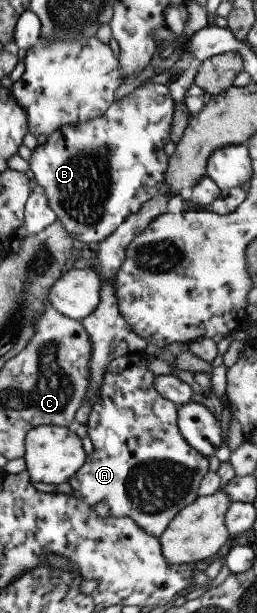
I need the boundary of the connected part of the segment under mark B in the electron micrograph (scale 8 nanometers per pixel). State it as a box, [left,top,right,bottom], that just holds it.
[29,82,175,246]

